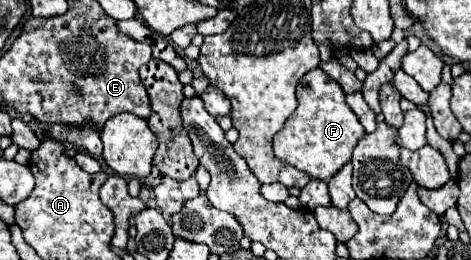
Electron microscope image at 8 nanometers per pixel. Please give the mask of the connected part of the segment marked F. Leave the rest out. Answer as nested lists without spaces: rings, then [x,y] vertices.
[[[320,67],[308,71],[298,81],[296,93],[298,109],[274,135],[274,155],[280,161],[308,173],[312,179],[328,181],[352,159],[352,149],[356,141],[364,135],[364,127],[360,125],[360,121],[356,121],[352,109],[348,109],[342,87]]]

